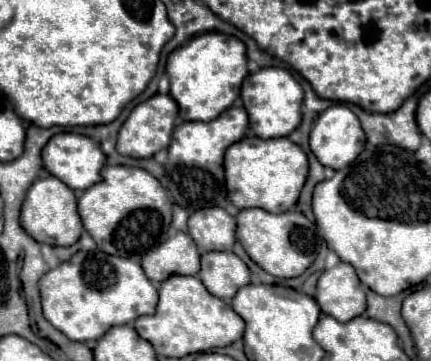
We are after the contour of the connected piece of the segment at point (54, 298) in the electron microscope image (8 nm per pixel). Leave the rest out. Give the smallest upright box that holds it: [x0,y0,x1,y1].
[40,250,158,342]

